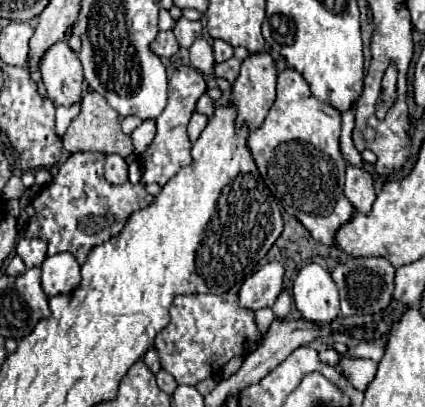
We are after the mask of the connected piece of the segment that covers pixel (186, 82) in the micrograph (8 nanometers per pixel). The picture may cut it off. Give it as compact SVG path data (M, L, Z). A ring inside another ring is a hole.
M174 71L172 73L170 83L168 83L168 105L162 111L162 115L156 119L158 123L156 137L150 143L150 147L140 155L140 161L144 165L144 175L142 175L144 183L158 183L160 187L164 187L182 167L192 163L192 155L190 155L192 143L188 139L186 127L194 113L196 101L204 93L206 93L206 81L202 73L198 71Z

